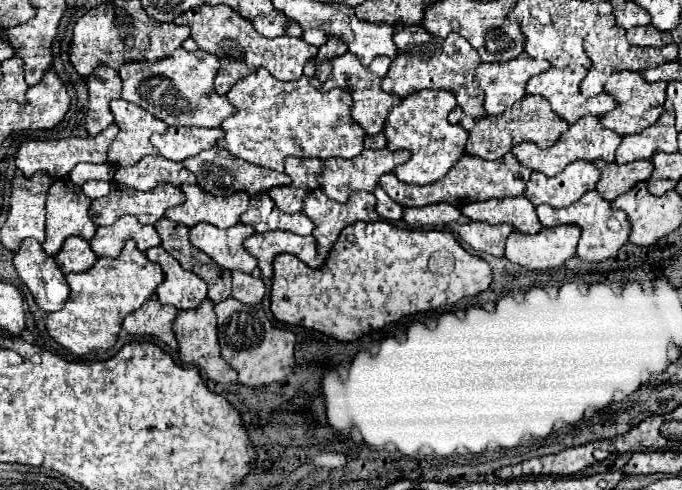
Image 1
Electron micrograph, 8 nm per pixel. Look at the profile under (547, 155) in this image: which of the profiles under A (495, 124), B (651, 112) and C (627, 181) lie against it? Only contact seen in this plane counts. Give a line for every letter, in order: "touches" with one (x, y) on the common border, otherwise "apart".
A: touches (537, 145)
B: touches (609, 128)
C: touches (603, 160)

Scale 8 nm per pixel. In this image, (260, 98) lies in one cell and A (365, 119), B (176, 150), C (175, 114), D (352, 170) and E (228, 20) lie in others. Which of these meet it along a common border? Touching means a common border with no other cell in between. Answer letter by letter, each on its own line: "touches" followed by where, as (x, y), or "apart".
A: touches (350, 108)
B: touches (222, 136)
C: touches (229, 115)
D: touches (343, 158)
E: touches (269, 72)

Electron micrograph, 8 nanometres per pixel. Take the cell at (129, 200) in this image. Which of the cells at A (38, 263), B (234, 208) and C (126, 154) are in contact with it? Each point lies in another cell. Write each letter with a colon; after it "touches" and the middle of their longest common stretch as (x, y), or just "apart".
A: apart
B: touches (178, 204)
C: apart

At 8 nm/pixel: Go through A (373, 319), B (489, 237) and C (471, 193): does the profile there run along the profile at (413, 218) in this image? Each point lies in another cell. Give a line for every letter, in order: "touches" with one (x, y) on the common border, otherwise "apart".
A: touches (421, 228)
B: touches (457, 222)
C: touches (434, 203)

